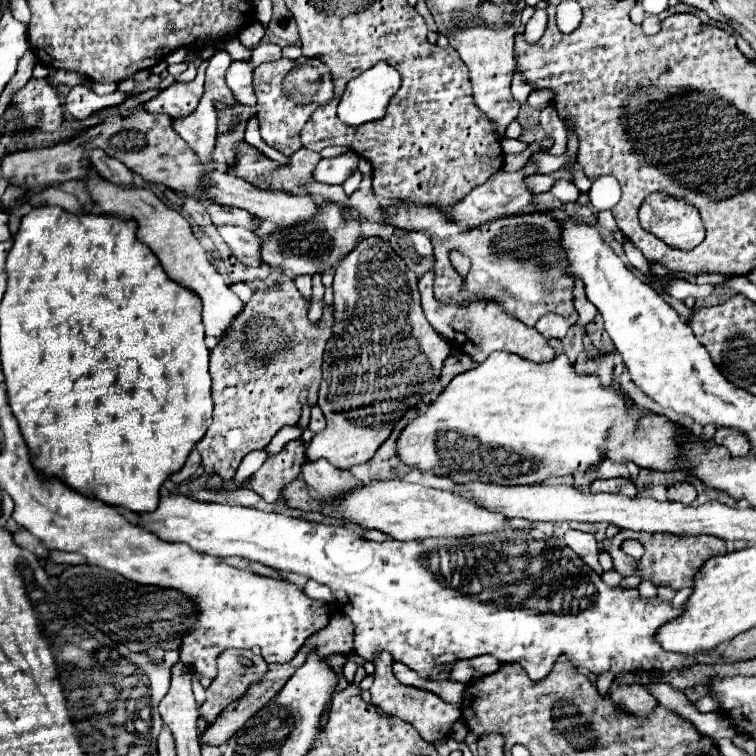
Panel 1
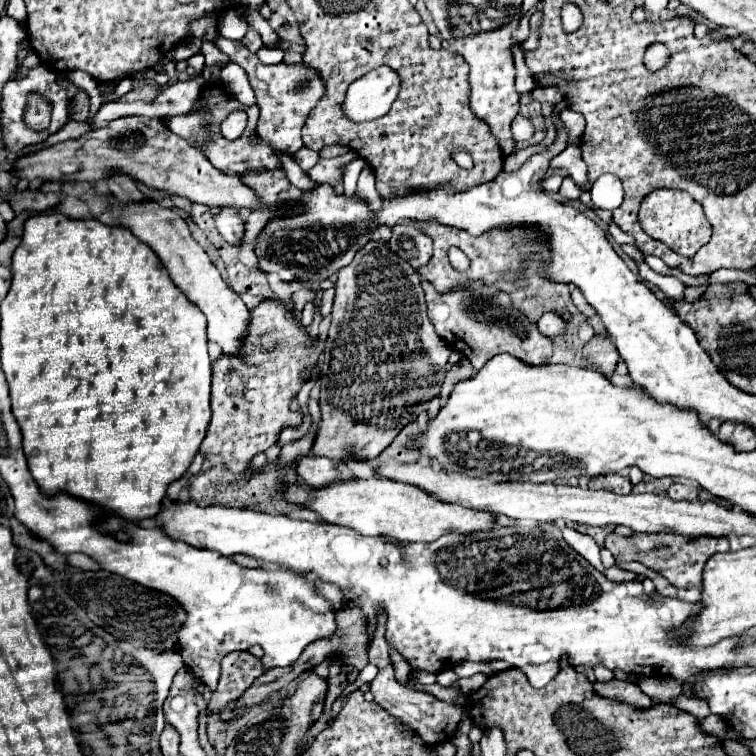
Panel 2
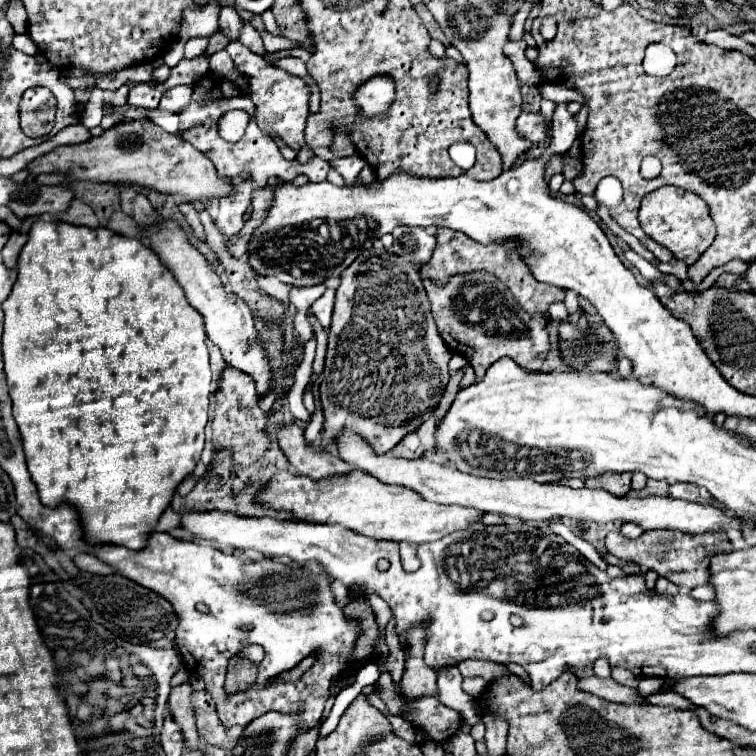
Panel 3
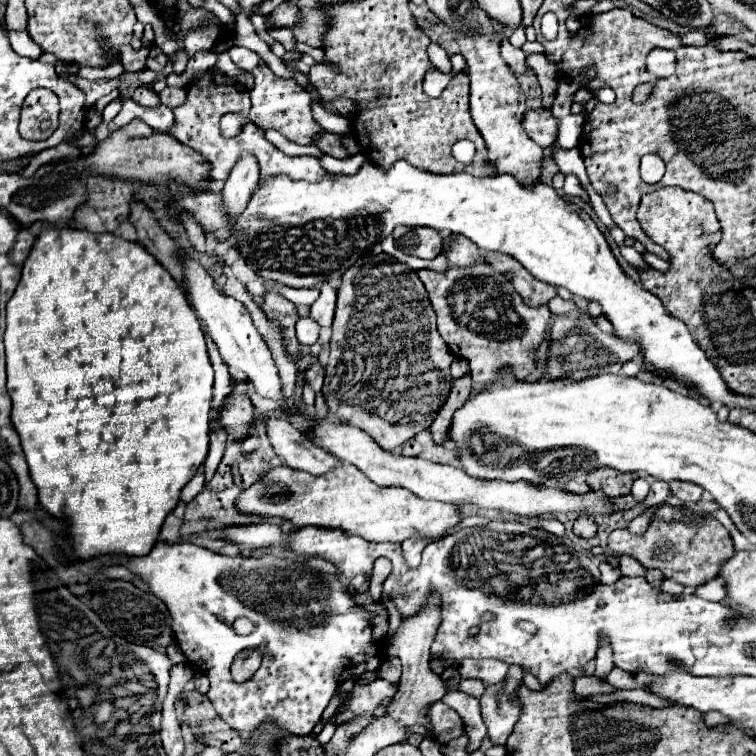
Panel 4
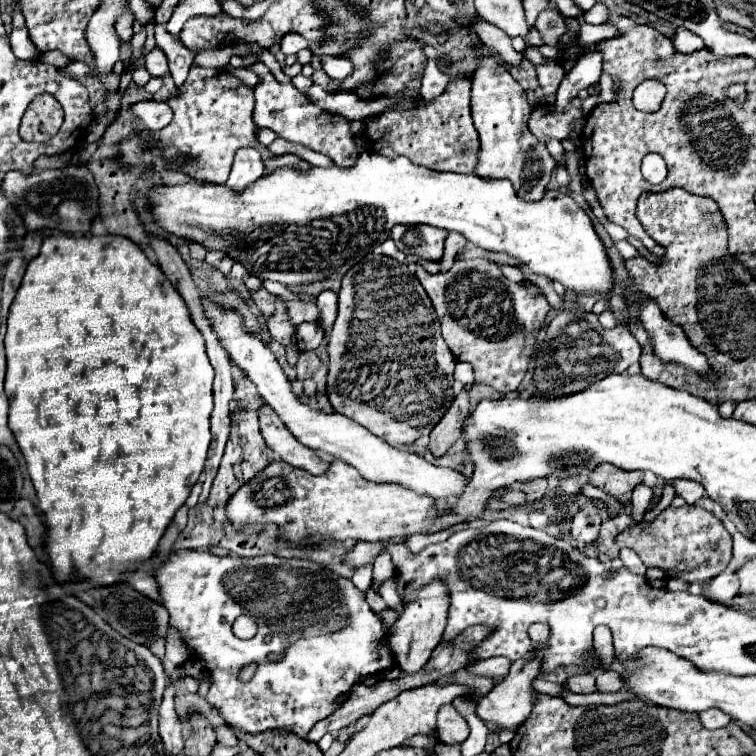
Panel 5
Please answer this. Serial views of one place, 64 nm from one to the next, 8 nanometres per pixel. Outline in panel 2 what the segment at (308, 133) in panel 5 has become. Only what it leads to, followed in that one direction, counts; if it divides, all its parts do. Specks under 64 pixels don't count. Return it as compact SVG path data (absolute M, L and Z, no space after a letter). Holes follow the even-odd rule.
M218 36L216 46L220 50L224 50L224 54L228 54L230 61L240 64L250 78L250 84L256 92L256 104L260 108L260 120L256 126L258 136L264 142L268 142L272 148L294 156L302 148L300 130L308 118L308 112L324 96L326 82L320 78L320 74L314 68L308 68L304 62L302 64L280 62L274 66L266 66L266 64L258 62L256 54L248 48L244 48L238 40L228 40L228 38ZM298 86L304 86L304 90L300 90Z

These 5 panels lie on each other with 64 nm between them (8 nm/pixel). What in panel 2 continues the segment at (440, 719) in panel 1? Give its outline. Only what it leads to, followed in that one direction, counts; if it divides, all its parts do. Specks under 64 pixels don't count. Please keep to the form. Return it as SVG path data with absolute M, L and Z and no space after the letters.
M378 612L380 622L378 622L378 630L376 630L376 640L372 640L370 652L368 652L368 660L374 662L378 666L378 676L372 680L372 688L370 692L374 694L374 702L378 706L382 706L388 714L400 718L402 722L406 722L414 732L418 732L418 736L422 736L422 740L430 746L446 742L458 728L460 718L464 716L464 708L458 704L448 704L438 700L436 696L428 694L428 692L420 692L414 690L408 684L400 684L394 678L394 668L392 668L392 660L390 660L390 650L388 644L384 642L384 614Z

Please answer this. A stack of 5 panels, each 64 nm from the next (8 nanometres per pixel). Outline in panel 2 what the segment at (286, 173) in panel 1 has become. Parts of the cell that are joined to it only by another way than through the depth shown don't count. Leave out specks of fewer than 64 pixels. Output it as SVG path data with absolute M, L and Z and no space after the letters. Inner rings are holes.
M302 148L302 150L298 150L298 152L294 154L294 160L296 160L296 164L306 172L306 170L310 170L310 168L320 160L320 156L318 156L318 152L314 152L314 150L310 150L310 148ZM262 168L262 170L246 170L240 178L242 178L244 184L254 188L256 194L268 206L274 206L278 194L282 190L290 188L290 182L288 182L288 178L284 176L284 172L280 168L276 168L276 170L266 170L266 168Z

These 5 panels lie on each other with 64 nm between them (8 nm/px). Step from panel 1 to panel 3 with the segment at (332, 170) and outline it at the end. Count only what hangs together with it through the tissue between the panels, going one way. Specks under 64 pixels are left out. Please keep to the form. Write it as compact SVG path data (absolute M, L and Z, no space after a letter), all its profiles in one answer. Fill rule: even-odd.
M210 72L202 80L198 80L196 94L192 96L192 106L188 106L188 110L180 110L180 114L178 114L180 126L182 126L180 136L186 142L190 142L196 150L206 154L222 178L234 178L234 176L249 172L258 186L265 186L272 176L282 178L284 182L290 182L296 174L306 174L310 178L310 182L324 182L328 178L328 172L332 170L332 166L326 160L314 158L308 164L300 164L296 160L292 160L292 162L284 160L276 142L270 136L260 134L260 128L256 126L256 120L254 120L254 112L256 112L256 106L252 106L252 100L246 98L228 78ZM232 108L240 108L250 114L250 124L246 128L246 134L238 142L226 142L218 134L220 116Z

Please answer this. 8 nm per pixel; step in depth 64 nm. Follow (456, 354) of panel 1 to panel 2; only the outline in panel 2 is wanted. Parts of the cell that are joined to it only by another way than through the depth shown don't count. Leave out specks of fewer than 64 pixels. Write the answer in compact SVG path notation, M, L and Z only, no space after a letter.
M462 358L458 364L452 364L450 370L446 372L446 378L444 378L442 386L440 386L440 400L438 400L440 406L444 406L448 394L452 392L452 386L454 386L460 378L470 378L474 372L476 372L476 370L472 368L472 364L470 364L466 358Z

